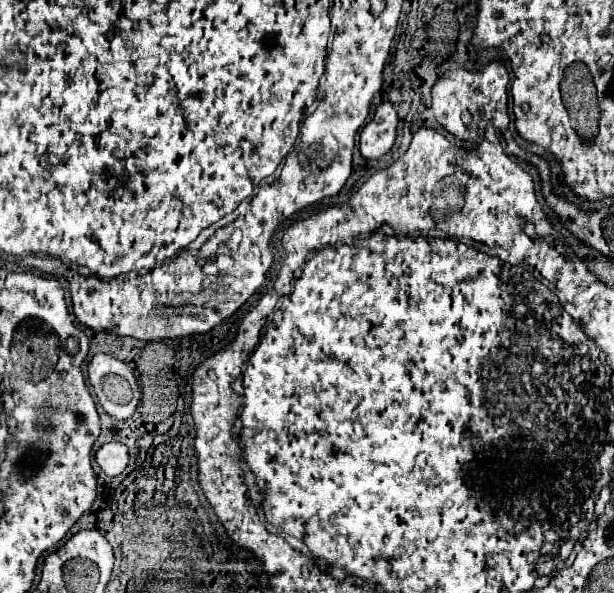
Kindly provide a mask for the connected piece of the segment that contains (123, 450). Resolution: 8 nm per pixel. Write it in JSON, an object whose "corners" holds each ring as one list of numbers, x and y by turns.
{"corners":[[105,443,97,453,95,459,99,467,105,471,109,477,117,477,125,471,129,463,129,449,123,443]]}

